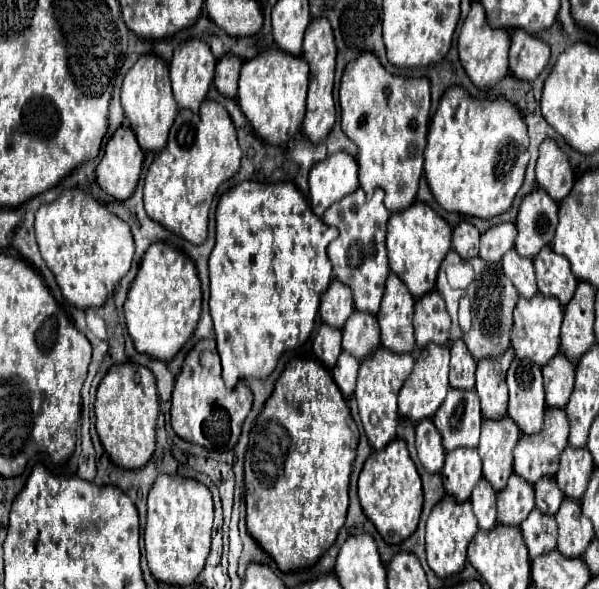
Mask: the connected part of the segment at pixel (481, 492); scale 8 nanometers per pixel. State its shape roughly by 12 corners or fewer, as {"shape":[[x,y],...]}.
{"shape":[[481,478],[471,494],[479,528],[497,526],[497,492]]}

